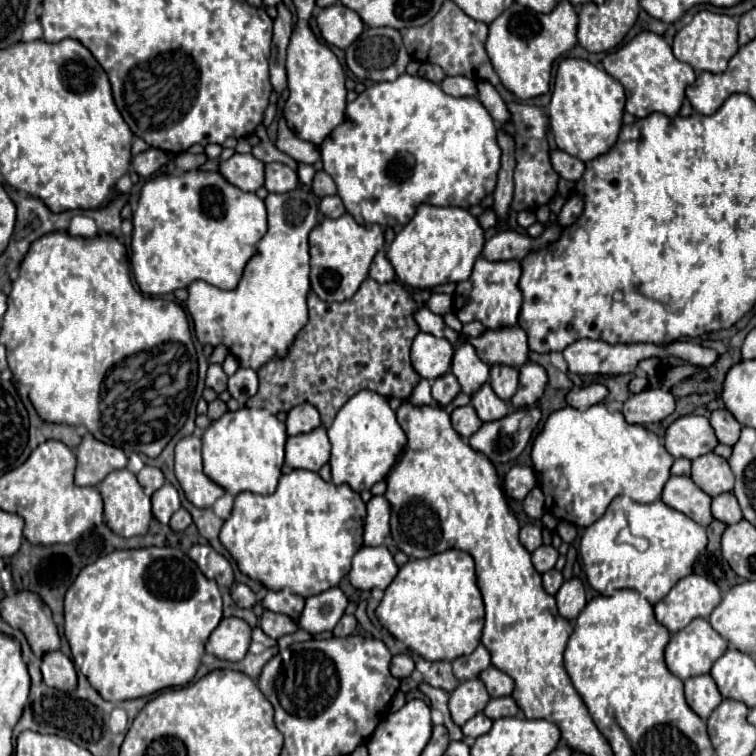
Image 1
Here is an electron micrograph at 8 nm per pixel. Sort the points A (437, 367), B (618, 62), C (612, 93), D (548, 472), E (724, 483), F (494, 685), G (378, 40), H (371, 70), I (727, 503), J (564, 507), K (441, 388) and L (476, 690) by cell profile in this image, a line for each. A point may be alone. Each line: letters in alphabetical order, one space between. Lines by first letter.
A
B
C
D J
E
F
G H
I
K
L

